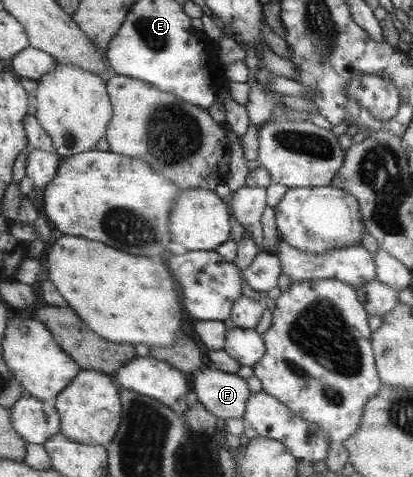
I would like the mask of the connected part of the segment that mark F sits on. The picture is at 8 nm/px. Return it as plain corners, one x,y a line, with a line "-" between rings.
206,368
190,375
191,391
210,413
219,419
240,419
246,415
252,391
246,378

